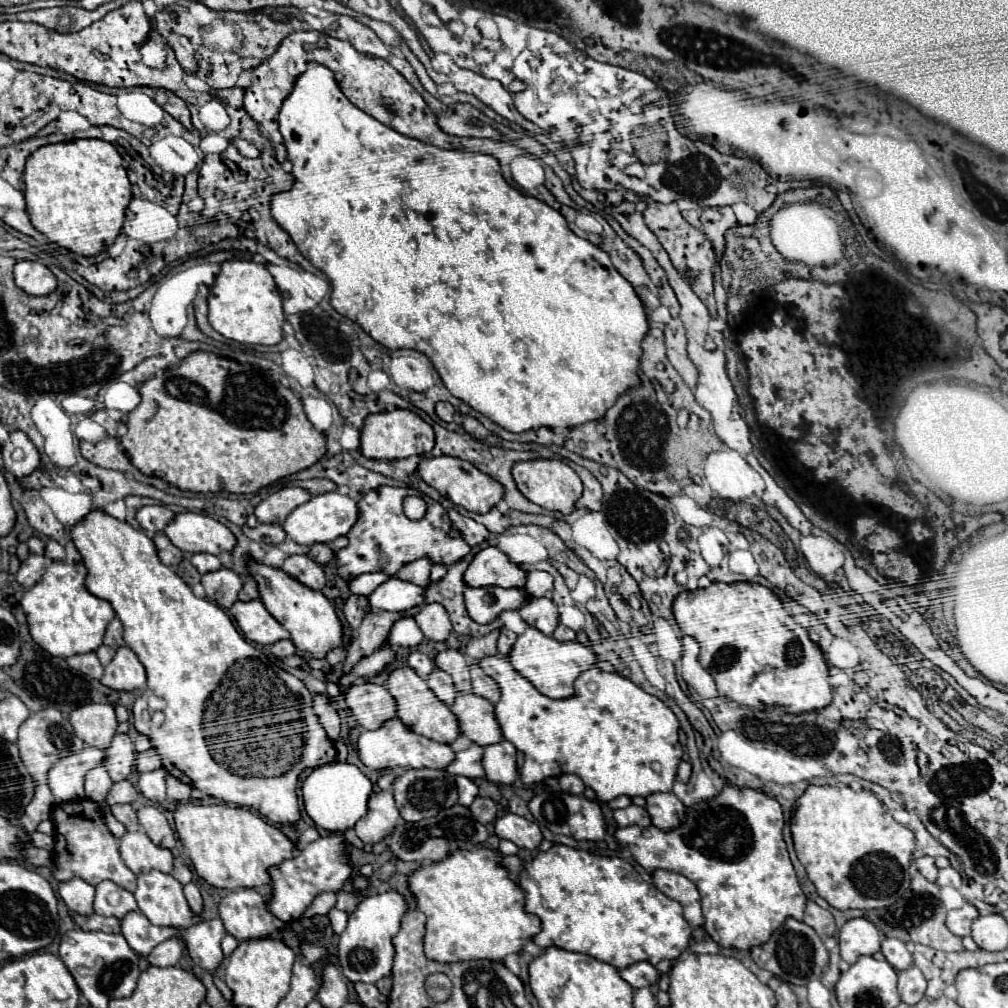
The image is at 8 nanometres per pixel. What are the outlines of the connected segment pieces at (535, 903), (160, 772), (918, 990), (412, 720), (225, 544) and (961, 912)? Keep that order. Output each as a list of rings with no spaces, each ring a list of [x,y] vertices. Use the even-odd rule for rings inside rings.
[[[552,845],[548,851],[538,851],[538,855],[524,865],[518,875],[518,885],[526,893],[526,911],[538,915],[542,921],[542,931],[532,939],[540,949],[554,945],[584,953],[620,971],[638,961],[648,961],[652,965],[658,965],[662,959],[676,961],[682,951],[688,949],[692,925],[684,919],[682,905],[644,881],[640,873],[620,857],[602,857],[566,845]]]
[[[160,767],[156,771],[140,773],[138,787],[140,787],[142,795],[150,801],[164,803],[166,801],[166,775],[168,775],[168,771],[164,767]]]
[[[908,967],[906,971],[898,973],[898,993],[900,999],[908,1005],[918,1003],[926,993],[926,977],[918,967]]]
[[[398,667],[398,669],[394,669],[388,675],[386,689],[394,697],[394,701],[396,701],[396,715],[400,717],[400,721],[406,727],[410,727],[418,735],[424,735],[424,737],[434,739],[438,743],[452,743],[458,737],[460,729],[458,729],[456,715],[430,691],[426,681],[420,679],[412,667]]]
[[[194,511],[178,513],[164,529],[168,539],[184,553],[220,555],[232,551],[236,539],[220,521]]]
[[[966,903],[964,907],[960,909],[954,909],[954,911],[948,911],[948,919],[946,919],[946,927],[958,935],[958,937],[966,937],[970,935],[970,927],[972,927],[972,921],[978,917],[978,909],[972,907],[970,903]]]

